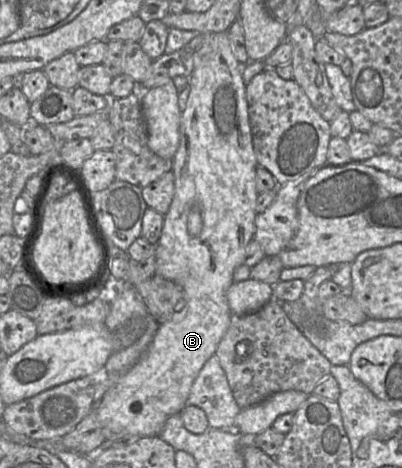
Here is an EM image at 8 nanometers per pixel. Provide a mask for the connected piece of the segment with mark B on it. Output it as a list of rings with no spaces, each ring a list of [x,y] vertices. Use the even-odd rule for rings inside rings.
[[[226,32],[205,33],[202,45],[198,51],[194,52],[193,71],[189,77],[189,96],[186,108],[181,112],[179,126],[179,145],[172,158],[172,172],[174,174],[174,195],[168,212],[164,215],[164,224],[161,236],[155,244],[156,269],[155,275],[173,282],[182,288],[186,296],[186,306],[177,314],[174,314],[166,322],[159,324],[152,342],[144,352],[140,360],[127,372],[112,377],[112,384],[104,391],[95,405],[96,415],[99,423],[105,429],[106,445],[118,444],[122,441],[129,441],[144,436],[159,435],[166,420],[173,414],[180,413],[187,405],[191,386],[198,376],[206,361],[215,355],[219,342],[225,335],[230,325],[232,311],[228,305],[226,293],[228,288],[234,283],[233,275],[236,268],[244,263],[246,248],[255,235],[255,218],[257,215],[256,201],[258,191],[256,189],[256,168],[258,166],[252,144],[251,128],[248,116],[248,105],[246,101],[246,84],[242,78],[242,72],[246,64],[240,63],[234,56],[229,38]],[[198,206],[201,212],[202,229],[198,236],[188,233],[188,216],[191,209]]]

